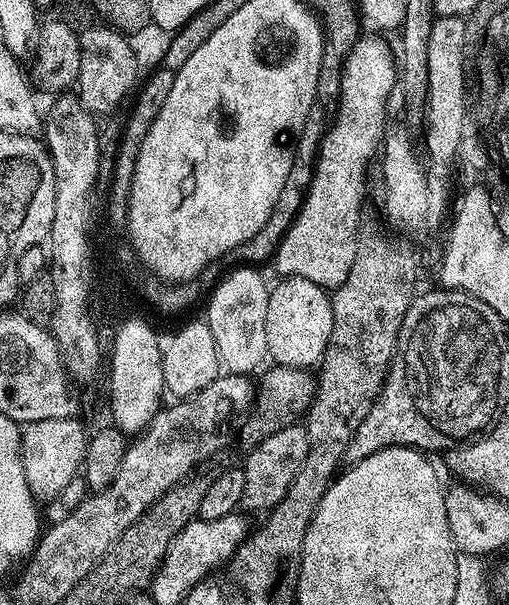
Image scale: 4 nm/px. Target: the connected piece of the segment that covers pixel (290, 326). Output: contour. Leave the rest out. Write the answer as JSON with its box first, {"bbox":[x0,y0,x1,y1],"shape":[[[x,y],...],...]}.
{"bbox":[266,276,334,370],"shape":[[[288,276],[270,288],[267,303],[266,338],[268,358],[280,367],[306,370],[324,358],[334,325],[330,294],[306,278]]]}

